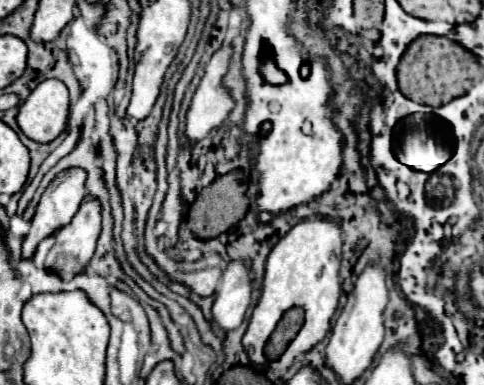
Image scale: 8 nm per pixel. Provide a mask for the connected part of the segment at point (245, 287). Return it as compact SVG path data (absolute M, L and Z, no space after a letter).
M229 261L213 303L213 319L223 331L237 329L243 323L251 295L251 269L247 269L247 261Z

